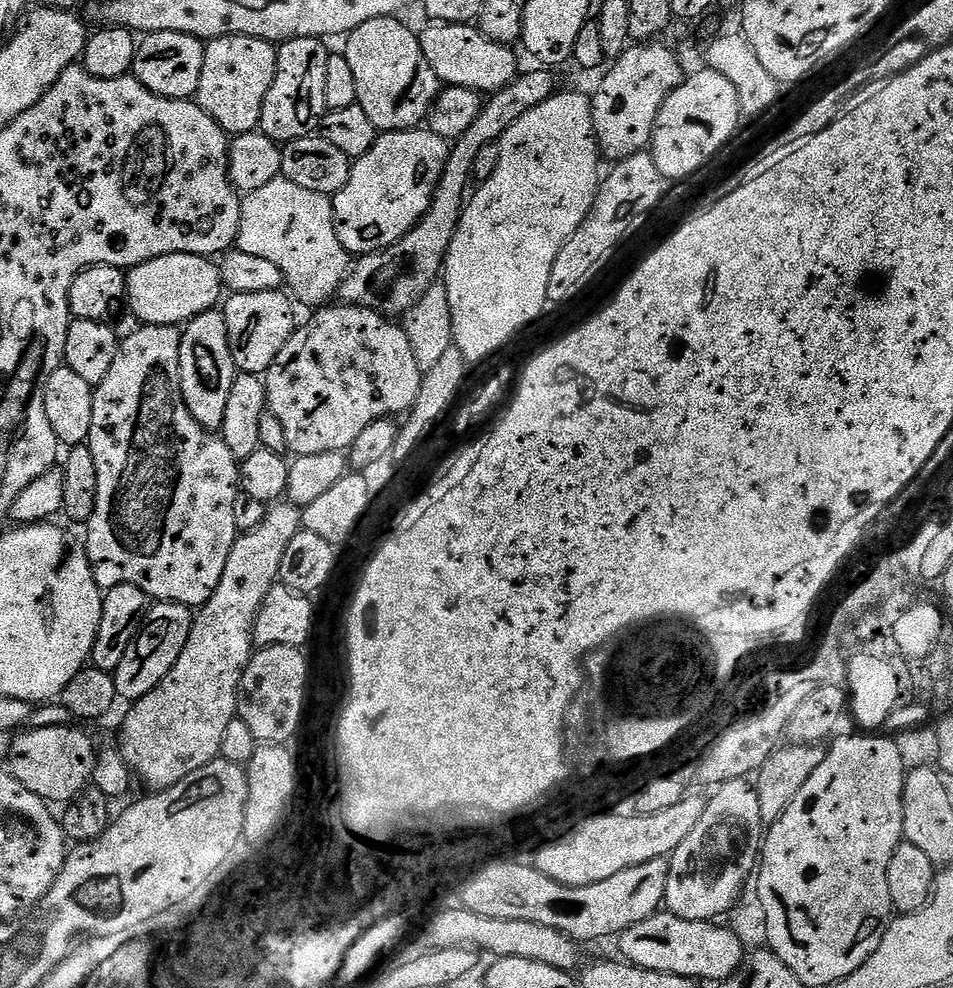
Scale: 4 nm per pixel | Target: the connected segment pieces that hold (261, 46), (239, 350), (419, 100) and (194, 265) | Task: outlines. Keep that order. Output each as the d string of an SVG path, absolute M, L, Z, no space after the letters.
M219 36L217 40L207 41L202 62L202 82L198 82L195 99L200 108L206 110L206 114L210 114L210 118L214 118L214 122L218 122L222 131L238 137L259 129L262 106L266 102L266 94L270 94L270 86L274 82L277 51L277 45L273 41L253 36Z
M284 290L258 294L232 294L223 301L222 313L229 334L230 354L233 355L240 372L249 372L255 376L267 373L274 358L282 354L282 346L290 342L292 333L298 327L295 307L297 308L297 305L293 297Z
M383 16L362 22L362 26L348 33L346 43L342 55L350 62L354 74L358 89L356 103L366 110L376 129L385 133L421 127L440 96L442 85L422 54L419 35L412 33L400 18Z
M166 254L162 258L133 263L127 269L127 307L132 308L141 325L171 324L184 326L196 316L215 309L221 303L220 269L209 257L194 254Z

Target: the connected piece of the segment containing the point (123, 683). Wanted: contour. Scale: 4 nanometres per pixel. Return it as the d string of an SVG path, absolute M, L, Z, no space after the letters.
M156 602L149 607L144 623L126 650L126 658L122 658L114 673L116 694L121 701L135 702L142 699L150 694L150 690L154 690L154 686L158 686L158 682L162 682L162 678L166 678L166 674L170 674L170 670L174 670L178 654L182 654L190 638L193 619L193 609L187 604Z

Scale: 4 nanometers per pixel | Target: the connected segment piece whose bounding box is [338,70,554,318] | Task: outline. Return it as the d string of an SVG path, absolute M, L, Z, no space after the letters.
M521 71L516 79L509 82L505 88L491 93L483 101L478 118L470 124L466 134L462 134L457 140L451 141L446 166L440 175L436 193L432 195L432 204L428 207L428 213L398 243L391 244L389 248L384 248L380 252L371 252L369 256L359 257L351 265L348 276L342 282L338 293L339 299L343 303L369 308L380 313L381 316L400 318L420 301L420 296L426 294L426 290L430 290L432 284L441 279L444 271L444 259L450 250L450 242L454 238L456 227L460 221L460 214L464 210L466 197L470 192L468 183L473 183L474 180L472 167L478 154L482 154L482 150L488 144L499 141L500 136L506 134L506 130L510 130L510 126L514 126L514 122L518 122L518 118L522 118L522 114L526 114L526 110L534 110L534 106L538 106L540 102L546 102L546 98L552 96L554 85L552 85L552 76L548 73L551 71L540 71L544 72Z

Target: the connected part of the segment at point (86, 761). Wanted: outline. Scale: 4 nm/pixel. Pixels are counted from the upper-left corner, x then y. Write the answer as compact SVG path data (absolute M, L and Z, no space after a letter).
M29 727L21 731L13 739L6 765L7 771L11 772L15 780L22 782L26 790L38 794L38 798L53 805L67 805L92 784L92 775L96 769L98 744L95 744L80 728L83 727Z

